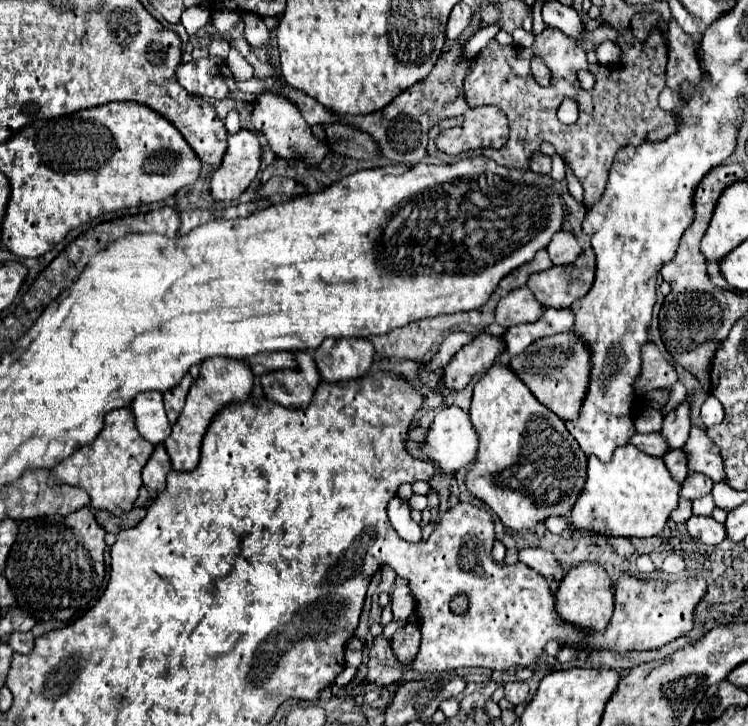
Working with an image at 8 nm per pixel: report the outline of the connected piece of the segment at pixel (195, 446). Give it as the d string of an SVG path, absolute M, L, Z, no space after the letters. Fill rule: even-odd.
M213 357L213 359L205 359L205 363L201 363L201 373L189 389L187 403L185 403L177 423L173 425L169 439L165 439L165 443L163 443L175 471L191 471L197 467L201 439L203 439L213 415L221 407L225 407L233 401L245 401L251 393L251 387L253 387L253 373L245 363L241 363L237 359Z

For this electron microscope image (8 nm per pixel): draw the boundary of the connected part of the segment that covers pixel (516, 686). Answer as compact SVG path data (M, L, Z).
M507 683L505 685L505 699L511 701L513 705L523 705L529 697L529 685L527 683Z

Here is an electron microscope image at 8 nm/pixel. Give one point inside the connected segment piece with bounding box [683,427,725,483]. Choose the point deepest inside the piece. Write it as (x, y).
(704, 458)

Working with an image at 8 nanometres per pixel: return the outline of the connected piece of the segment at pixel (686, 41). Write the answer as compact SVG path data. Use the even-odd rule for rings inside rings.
M675 19L667 25L667 47L669 47L669 63L667 63L667 87L681 95L681 83L697 83L701 79L701 67L697 63L697 51L693 47L691 37L677 25Z

